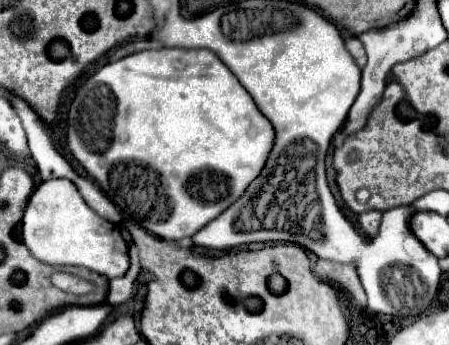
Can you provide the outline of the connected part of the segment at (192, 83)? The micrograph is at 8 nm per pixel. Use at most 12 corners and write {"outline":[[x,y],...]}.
{"outline":[[215,52],[77,88],[67,148],[125,220],[193,236],[259,176],[269,120]]}

